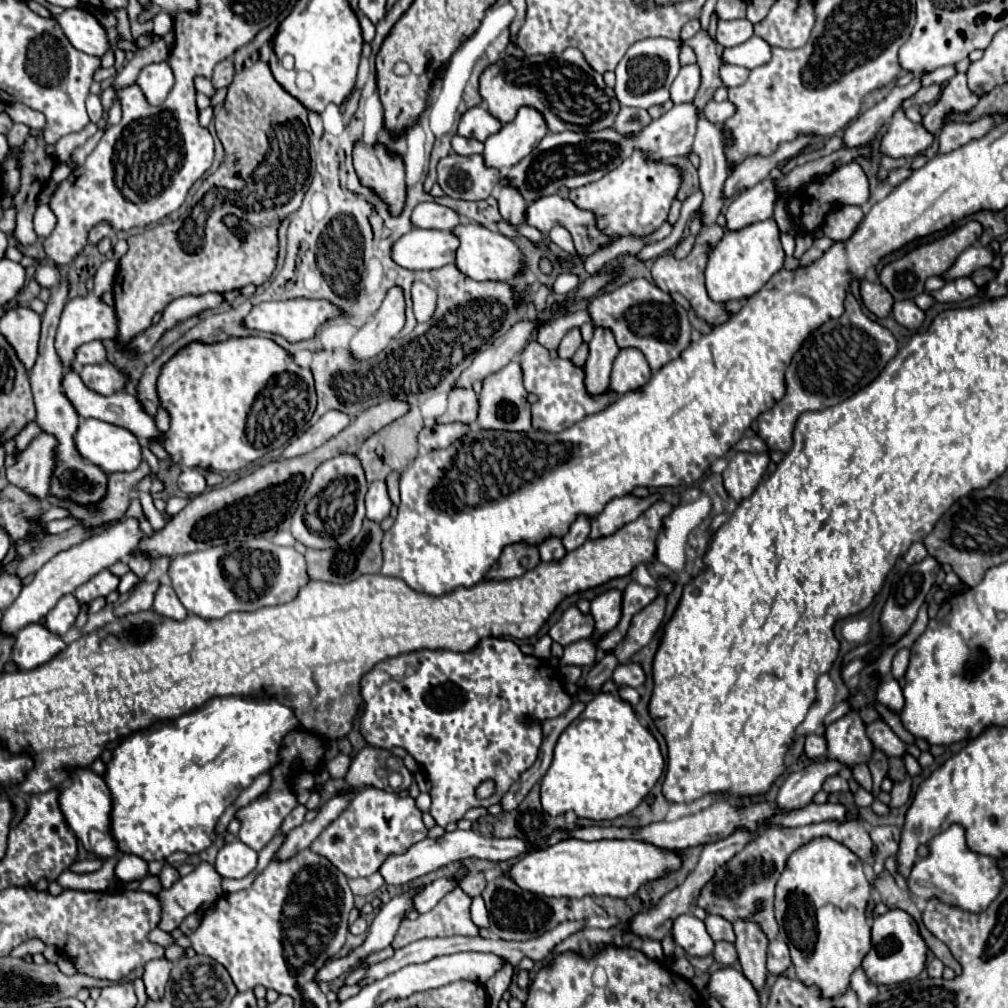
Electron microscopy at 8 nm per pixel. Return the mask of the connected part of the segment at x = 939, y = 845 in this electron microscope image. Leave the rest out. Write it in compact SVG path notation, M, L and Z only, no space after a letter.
M952 823L946 831L934 835L928 849L928 855L918 859L906 877L908 889L916 899L938 899L940 903L958 907L962 911L982 913L1006 885L1004 869L998 867L998 859L970 851L966 845L966 829L958 823Z

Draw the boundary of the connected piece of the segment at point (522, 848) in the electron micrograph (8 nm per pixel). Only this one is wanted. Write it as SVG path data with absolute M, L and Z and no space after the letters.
M456 829L452 833L444 833L444 837L440 839L424 839L416 845L412 845L408 849L408 853L404 855L392 855L384 861L384 867L380 867L380 873L384 877L386 883L390 885L404 885L410 883L442 865L448 865L452 861L464 861L470 857L478 857L478 859L488 859L488 861L508 861L512 857L520 857L532 849L536 849L538 845L532 845L524 839L518 837L510 837L510 839L498 839L498 837L484 837L472 829Z

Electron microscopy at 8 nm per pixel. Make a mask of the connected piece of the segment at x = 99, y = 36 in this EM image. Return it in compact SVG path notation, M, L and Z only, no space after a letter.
M64 9L56 15L56 23L72 43L82 53L102 57L108 53L108 39L102 25L96 21L94 15L80 9Z

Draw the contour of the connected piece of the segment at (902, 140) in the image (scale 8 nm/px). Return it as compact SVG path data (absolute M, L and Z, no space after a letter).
M903 109L896 111L888 129L880 139L880 155L900 159L900 157L916 157L924 149L932 145L934 135L924 131L920 123L912 123Z

